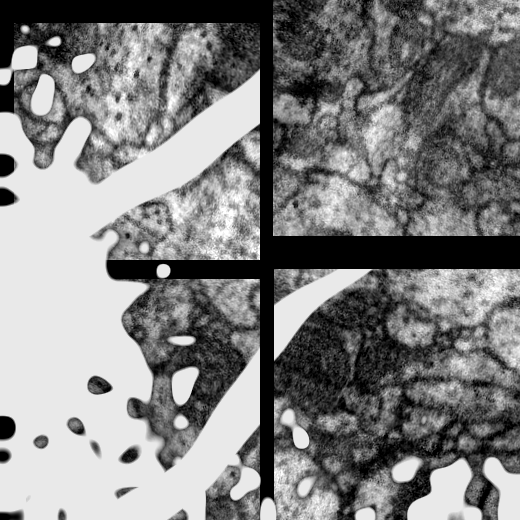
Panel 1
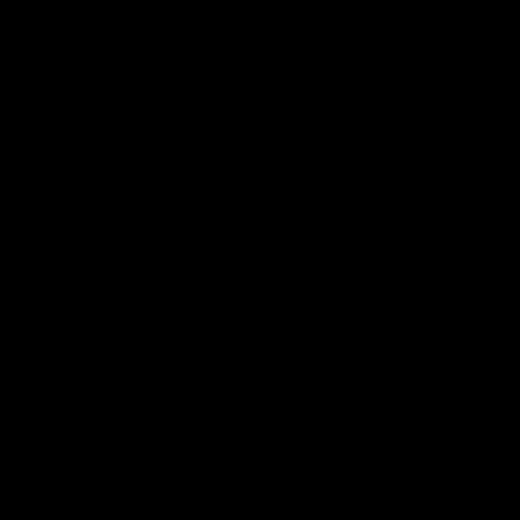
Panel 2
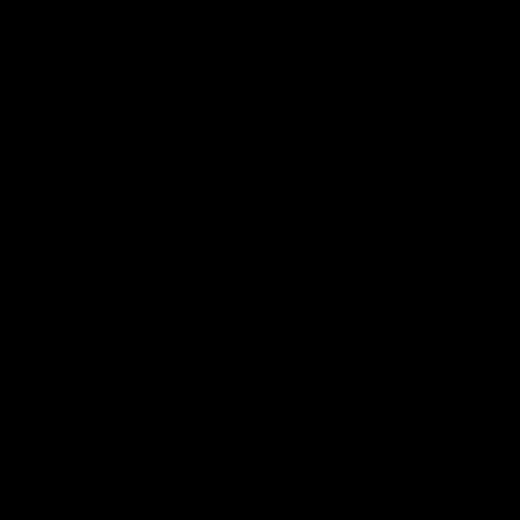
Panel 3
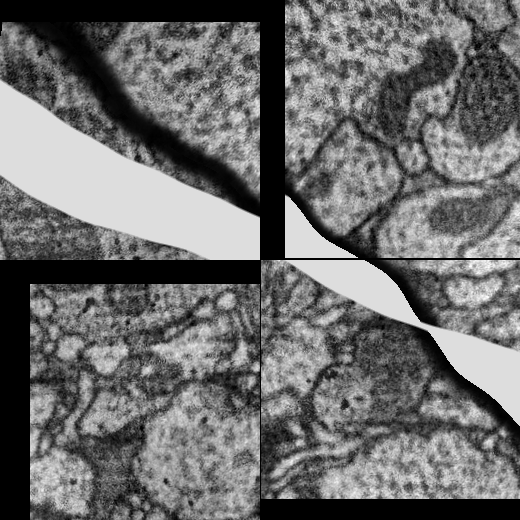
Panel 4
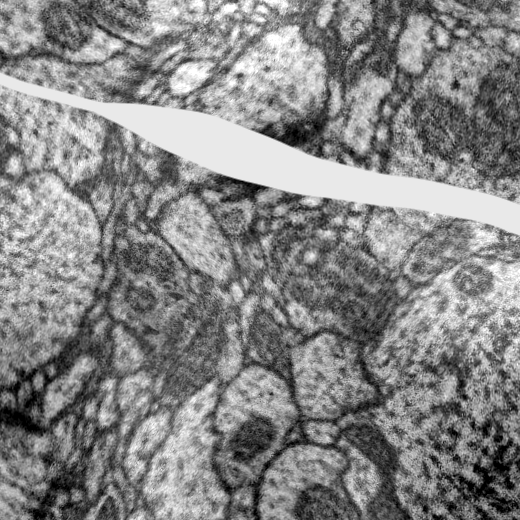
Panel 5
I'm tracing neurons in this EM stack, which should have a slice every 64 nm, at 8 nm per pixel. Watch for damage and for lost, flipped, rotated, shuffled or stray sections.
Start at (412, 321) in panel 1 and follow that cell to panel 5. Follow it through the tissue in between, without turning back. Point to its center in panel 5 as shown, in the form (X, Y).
(147, 436)

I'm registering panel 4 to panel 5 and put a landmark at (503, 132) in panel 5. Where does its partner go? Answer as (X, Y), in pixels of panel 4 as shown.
(61, 251)

